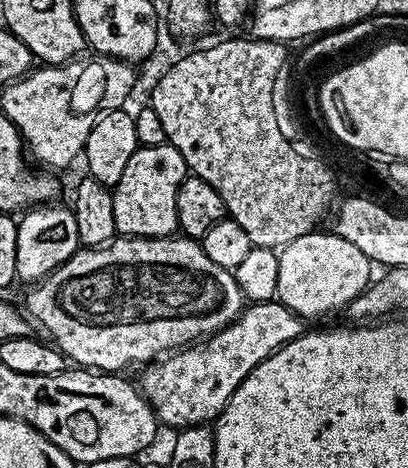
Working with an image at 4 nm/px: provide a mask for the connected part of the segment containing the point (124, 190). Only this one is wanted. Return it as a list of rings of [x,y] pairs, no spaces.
[[[170,142],[149,147],[137,146],[136,152],[126,161],[122,177],[112,188],[114,225],[120,237],[133,239],[166,239],[177,234],[178,189],[190,172],[182,153]]]

